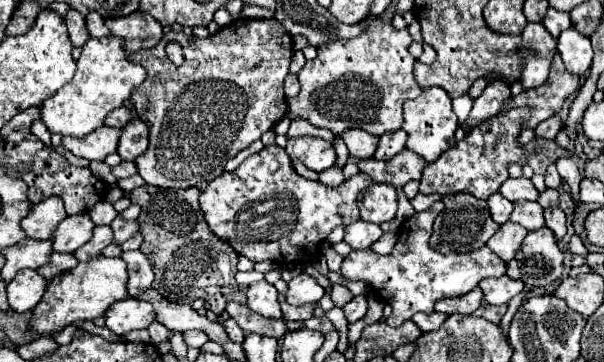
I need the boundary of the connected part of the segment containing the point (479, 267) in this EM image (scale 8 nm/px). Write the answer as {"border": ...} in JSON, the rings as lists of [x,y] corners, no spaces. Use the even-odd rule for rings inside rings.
{"border":[[[435,201],[429,209],[415,213],[405,219],[399,227],[399,239],[389,255],[377,255],[371,249],[351,251],[341,265],[341,273],[349,281],[365,281],[371,285],[385,303],[393,307],[387,325],[399,327],[407,319],[411,319],[417,311],[431,313],[434,305],[443,297],[459,297],[469,293],[479,285],[481,279],[501,277],[507,271],[507,263],[497,261],[497,255],[489,247],[481,247],[473,253],[435,253],[429,245],[429,237],[433,233],[433,221],[443,211],[443,201]]]}

